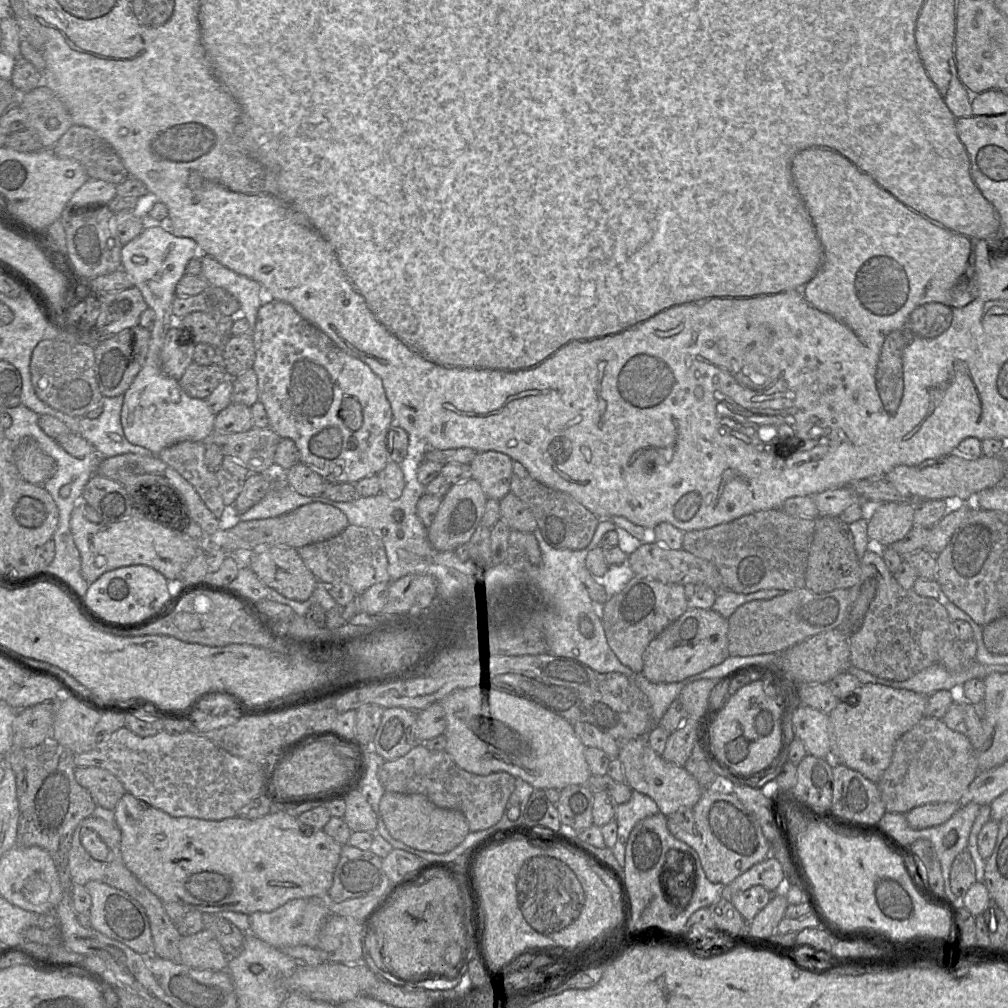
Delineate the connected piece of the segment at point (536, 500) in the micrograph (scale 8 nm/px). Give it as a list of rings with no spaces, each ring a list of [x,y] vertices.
[[[515,460],[510,491],[532,512],[544,540],[554,549],[582,550],[591,542],[599,518],[572,496],[553,490],[533,479],[524,465]]]

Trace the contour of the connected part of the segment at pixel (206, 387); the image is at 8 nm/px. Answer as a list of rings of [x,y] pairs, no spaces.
[[[192,362],[178,380],[185,393],[193,398],[207,399],[227,377],[221,364],[200,365]]]

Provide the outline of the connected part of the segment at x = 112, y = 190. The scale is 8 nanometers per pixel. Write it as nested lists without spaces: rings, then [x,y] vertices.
[[[89,178],[71,197],[69,205],[77,208],[106,207],[116,197],[116,186],[103,180]]]

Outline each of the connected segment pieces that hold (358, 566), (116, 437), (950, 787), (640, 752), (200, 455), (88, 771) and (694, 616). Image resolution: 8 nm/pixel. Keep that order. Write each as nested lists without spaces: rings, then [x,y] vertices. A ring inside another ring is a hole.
[[[348,525],[337,536],[303,546],[297,551],[317,581],[325,585],[345,583],[351,587],[356,595],[361,595],[376,583],[390,583],[391,581],[382,539],[366,527]]]
[[[123,395],[103,397],[101,400],[103,411],[98,418],[80,417],[80,436],[95,448],[101,458],[127,453],[152,456],[150,450],[131,444],[126,439],[120,420],[122,404]]]
[[[923,717],[897,740],[890,765],[877,785],[886,812],[906,814],[913,808],[925,804],[960,801],[978,773],[976,750],[969,738],[949,729],[940,719]]]
[[[647,735],[628,741],[620,741],[617,759],[623,768],[624,782],[632,791],[651,798],[656,803],[659,812],[667,817],[680,809],[690,809],[703,794],[704,788],[684,767],[664,760],[661,755],[651,749],[647,742]]]
[[[182,441],[164,448],[157,456],[186,479],[214,516],[221,518],[225,504],[215,472],[205,462],[205,442]]]
[[[76,767],[76,781],[89,791],[96,805],[114,810],[126,790],[120,780],[106,769]]]
[[[688,609],[647,646],[642,674],[652,683],[676,683],[716,666],[729,657],[728,619],[712,609]]]

